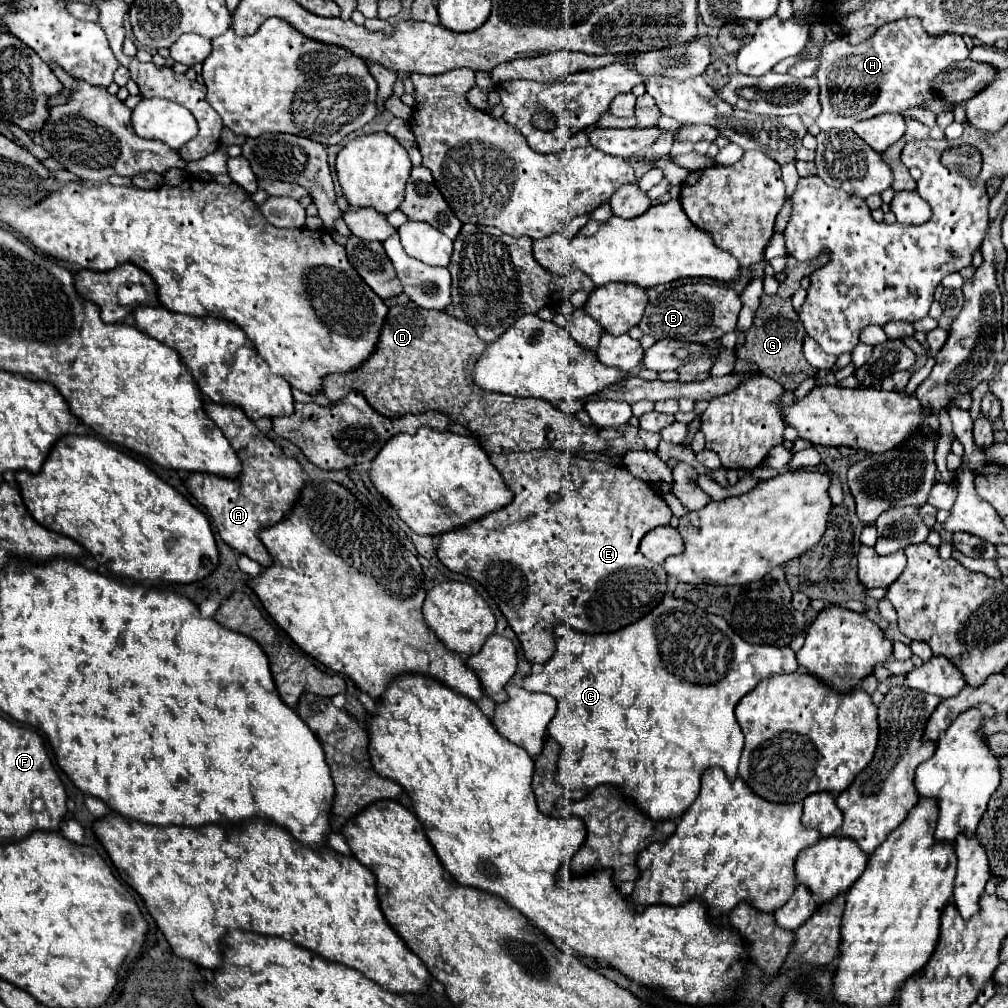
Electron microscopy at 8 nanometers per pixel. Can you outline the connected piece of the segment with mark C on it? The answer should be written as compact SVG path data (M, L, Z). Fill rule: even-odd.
M668 592L650 614L646 614L638 622L634 622L628 628L622 628L618 632L584 634L584 632L576 632L574 628L570 628L566 624L556 626L556 650L554 650L552 658L542 666L542 670L538 674L534 674L534 672L528 674L524 678L522 686L532 692L550 694L558 702L558 712L548 726L548 734L562 746L562 752L560 752L558 759L558 782L562 786L566 786L570 790L578 790L578 788L596 788L600 784L618 784L626 796L632 796L632 800L638 800L638 806L642 808L642 812L646 816L652 816L654 820L666 820L666 818L678 818L696 800L698 788L700 788L700 776L706 768L720 766L720 768L724 768L724 772L728 774L730 780L736 778L738 760L740 760L742 746L744 746L744 734L734 718L736 704L740 702L740 698L744 698L744 694L748 694L766 676L788 674L788 672L796 672L796 670L798 670L796 654L790 650L789 645L778 647L771 644L750 644L750 642L742 640L722 616L712 614L712 612L696 606L690 600L676 598Z

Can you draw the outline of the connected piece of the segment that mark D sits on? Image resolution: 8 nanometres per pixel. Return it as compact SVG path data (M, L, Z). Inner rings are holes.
M398 304L388 310L386 322L380 330L380 338L372 356L362 362L356 370L346 374L328 374L322 378L322 394L328 400L340 400L344 392L352 388L358 390L366 402L384 416L400 416L400 414L422 414L428 410L446 412L454 422L466 426L478 440L484 444L486 452L512 452L522 446L522 450L538 450L538 448L562 448L572 452L602 452L608 448L606 440L596 436L592 426L584 426L580 420L564 414L560 408L552 406L542 398L514 398L496 392L484 392L472 384L472 364L480 352L484 352L486 342L482 342L474 328L462 320L456 320L440 310L422 310L412 304Z

